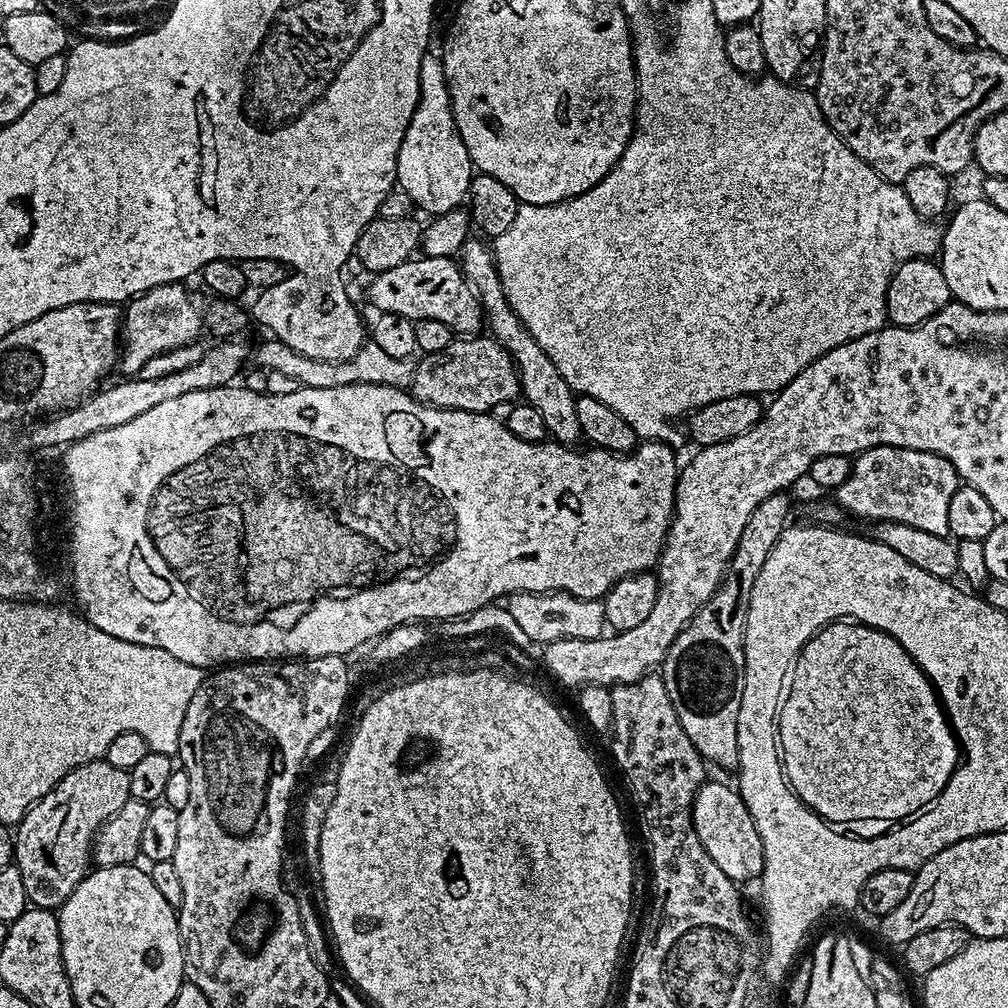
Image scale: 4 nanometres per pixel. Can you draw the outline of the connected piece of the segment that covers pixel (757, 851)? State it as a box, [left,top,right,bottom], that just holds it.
[692,780,764,882]

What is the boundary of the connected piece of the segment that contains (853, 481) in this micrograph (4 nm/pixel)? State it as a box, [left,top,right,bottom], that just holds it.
[834,444,957,536]

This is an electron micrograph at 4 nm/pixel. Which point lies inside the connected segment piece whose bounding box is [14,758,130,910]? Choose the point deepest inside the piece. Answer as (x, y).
(54, 842)

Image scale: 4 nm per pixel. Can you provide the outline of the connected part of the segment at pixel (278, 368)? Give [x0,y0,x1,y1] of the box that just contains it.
[254,338,414,396]

